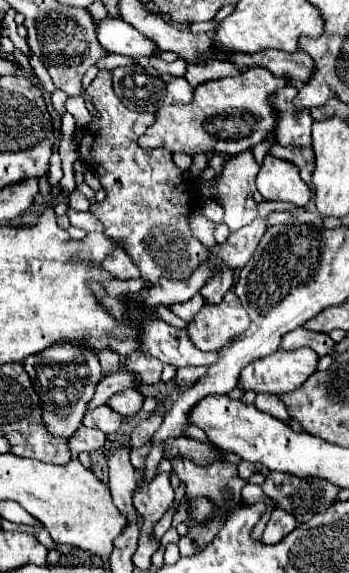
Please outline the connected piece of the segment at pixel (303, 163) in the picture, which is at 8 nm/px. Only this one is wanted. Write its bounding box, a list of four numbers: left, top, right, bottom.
[271,145,315,191]

